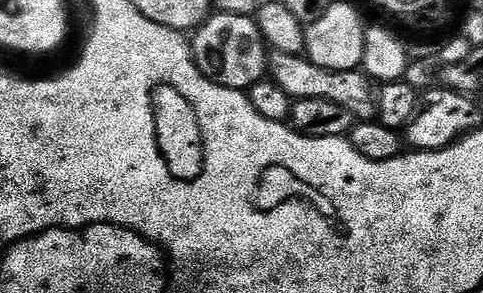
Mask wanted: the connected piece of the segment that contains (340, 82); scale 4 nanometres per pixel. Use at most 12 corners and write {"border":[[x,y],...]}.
{"border":[[304,55],[269,58],[268,75],[293,100],[323,98],[377,120],[374,81],[327,70]]}

